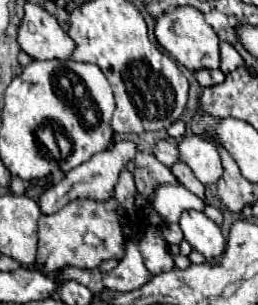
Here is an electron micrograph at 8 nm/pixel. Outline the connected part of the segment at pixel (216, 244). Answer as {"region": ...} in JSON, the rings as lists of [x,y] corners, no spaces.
{"region":[[[184,210],[180,216],[180,228],[186,242],[198,250],[206,260],[216,260],[226,248],[226,240],[220,228],[198,210]]]}

